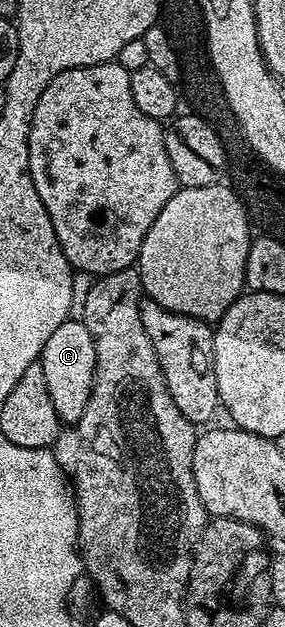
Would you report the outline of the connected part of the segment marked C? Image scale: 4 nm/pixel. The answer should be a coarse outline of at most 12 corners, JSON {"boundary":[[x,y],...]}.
{"boundary":[[81,320],[48,335],[40,364],[63,426],[88,407],[96,343]]}

